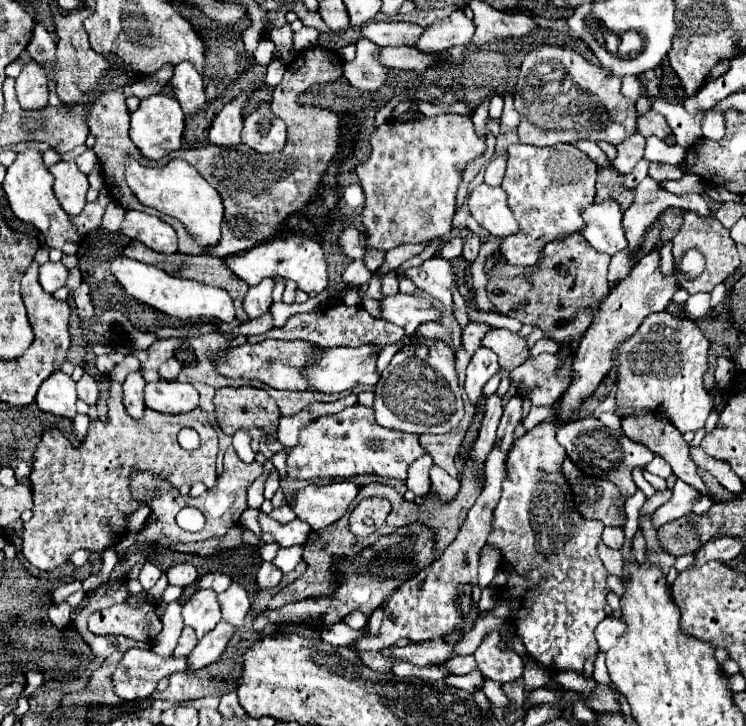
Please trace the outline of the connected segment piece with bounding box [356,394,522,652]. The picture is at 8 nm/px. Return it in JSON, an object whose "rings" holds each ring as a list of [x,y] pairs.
{"rings":[[[512,396],[506,406],[504,414],[498,426],[498,440],[488,454],[488,460],[484,462],[484,472],[486,472],[486,484],[474,502],[474,506],[468,512],[468,518],[464,520],[456,540],[442,552],[442,556],[432,562],[428,568],[420,570],[412,580],[404,582],[396,594],[392,594],[390,602],[386,604],[384,610],[384,622],[378,630],[378,634],[366,632],[360,640],[356,640],[356,652],[368,652],[368,650],[382,650],[400,638],[410,638],[412,642],[422,642],[422,640],[438,640],[440,636],[452,632],[456,626],[462,624],[464,616],[460,610],[460,604],[456,602],[460,586],[462,584],[476,584],[478,582],[478,554],[486,544],[486,538],[490,534],[490,522],[492,522],[492,510],[496,508],[500,500],[500,490],[502,490],[502,480],[506,478],[506,454],[514,442],[514,428],[522,418],[522,402],[520,396]]]}

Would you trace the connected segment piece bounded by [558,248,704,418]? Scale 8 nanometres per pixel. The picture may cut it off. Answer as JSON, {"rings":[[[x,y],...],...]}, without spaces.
{"rings":[[[698,248],[688,250],[682,256],[680,264],[676,264],[676,268],[672,270],[670,276],[664,276],[664,272],[660,268],[660,252],[652,250],[636,264],[636,268],[632,268],[628,280],[622,280],[616,288],[612,288],[610,296],[600,306],[600,314],[596,316],[592,328],[586,330],[586,334],[580,340],[580,346],[576,350],[574,372],[578,374],[578,378],[572,382],[568,392],[564,392],[564,396],[562,396],[562,402],[558,408],[560,418],[570,418],[572,412],[598,388],[600,380],[612,368],[612,352],[618,348],[620,340],[632,336],[648,314],[666,310],[668,304],[672,302],[672,296],[676,294],[676,290],[680,290],[680,280],[696,278],[696,276],[700,276],[700,272],[704,272],[704,256],[700,256]]]}

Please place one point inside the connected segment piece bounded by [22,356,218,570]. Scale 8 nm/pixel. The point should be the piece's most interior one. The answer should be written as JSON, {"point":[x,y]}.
{"point":[81,495]}

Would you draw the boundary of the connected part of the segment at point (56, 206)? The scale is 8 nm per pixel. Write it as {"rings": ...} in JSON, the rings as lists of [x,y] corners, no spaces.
{"rings":[[[26,148],[26,150],[18,152],[14,164],[8,166],[8,170],[6,170],[6,178],[4,178],[2,186],[4,186],[6,198],[8,198],[8,204],[14,212],[14,216],[22,222],[36,226],[44,234],[46,244],[50,248],[58,248],[66,254],[74,254],[78,250],[80,236],[78,236],[76,228],[70,224],[68,214],[62,212],[62,206],[52,192],[52,174],[48,172],[46,164],[42,162],[42,150]]]}

